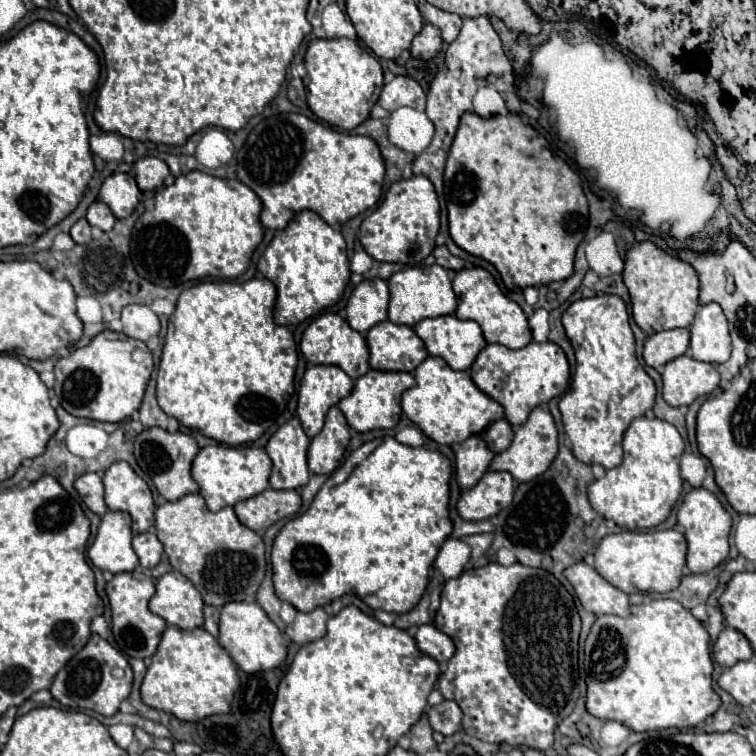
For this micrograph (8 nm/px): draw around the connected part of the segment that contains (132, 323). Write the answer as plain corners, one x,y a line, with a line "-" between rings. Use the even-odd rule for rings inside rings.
127,305
121,313
123,333
127,337
149,341
151,337
159,335
159,319
147,305

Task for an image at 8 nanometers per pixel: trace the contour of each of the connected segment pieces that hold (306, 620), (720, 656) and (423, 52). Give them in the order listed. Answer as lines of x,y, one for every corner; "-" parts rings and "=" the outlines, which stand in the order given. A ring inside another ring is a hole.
317,607
309,613
297,613
295,621
287,625
287,635
293,643
305,645
309,641
317,641
325,635
325,623
329,615
323,611
323,607
=
725,627
719,633
719,637
713,645
713,659
721,667
731,667
737,661
747,661
751,657
753,657
753,649
743,633
739,633
731,627
=
425,23
421,33
417,33
417,37
413,39
413,45
411,45
411,55
415,59
423,59
423,61
429,61
431,57
437,55
437,51
441,49
441,31
435,27
435,25
429,25

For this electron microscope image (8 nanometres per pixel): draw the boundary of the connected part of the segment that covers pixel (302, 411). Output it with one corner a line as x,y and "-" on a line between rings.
311,365
307,367
299,385
297,417
309,437
315,437
325,421
329,407
347,397
353,389
353,381
347,373
335,365

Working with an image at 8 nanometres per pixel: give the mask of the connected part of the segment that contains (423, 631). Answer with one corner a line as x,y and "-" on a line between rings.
419,625
415,629
415,641
417,641
417,647
433,657
439,665
445,665
453,653
455,653
455,645
451,641
451,637
447,637
445,633
441,633
435,625

